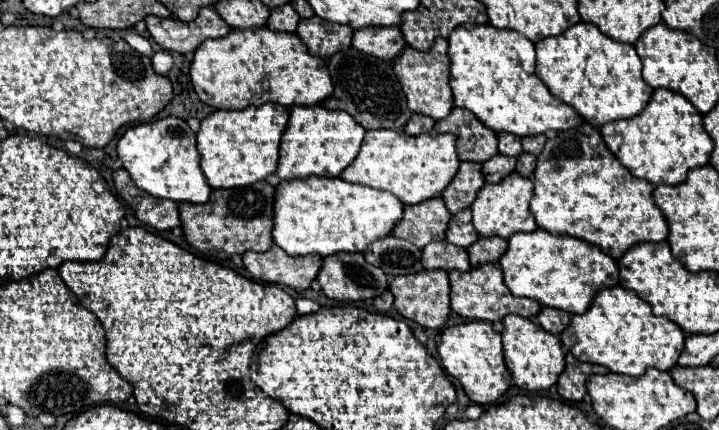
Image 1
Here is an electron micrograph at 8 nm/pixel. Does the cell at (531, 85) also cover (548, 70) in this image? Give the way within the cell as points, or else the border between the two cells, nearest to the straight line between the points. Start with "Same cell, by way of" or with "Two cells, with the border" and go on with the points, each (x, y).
Two cells, with the border (534, 43), (536, 50), (536, 75), (545, 83), (545, 86), (547, 86), (549, 92), (555, 98), (571, 106), (580, 116)

